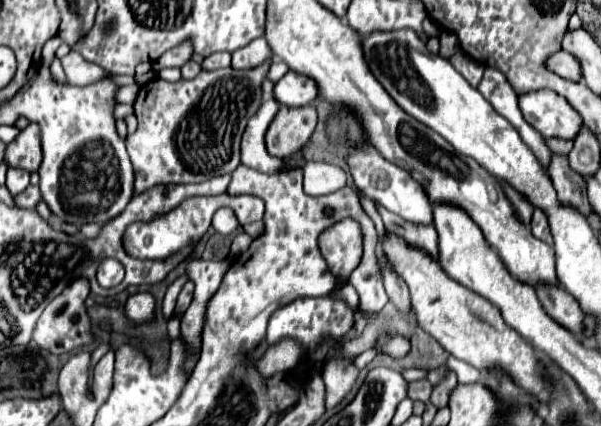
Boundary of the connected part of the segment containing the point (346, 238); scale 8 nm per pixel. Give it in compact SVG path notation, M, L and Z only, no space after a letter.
M342 219L320 235L318 244L328 270L340 281L334 289L338 291L346 285L350 273L362 259L362 229L356 221Z

